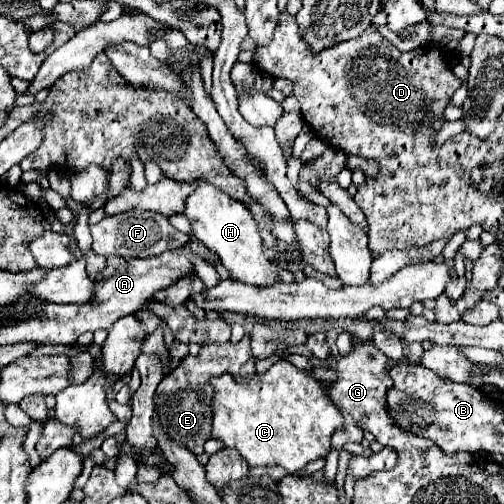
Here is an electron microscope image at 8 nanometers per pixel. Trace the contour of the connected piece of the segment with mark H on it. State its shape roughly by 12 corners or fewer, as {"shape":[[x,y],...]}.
{"shape":[[203,181],[187,197],[193,235],[231,281],[281,283],[245,203]]}

